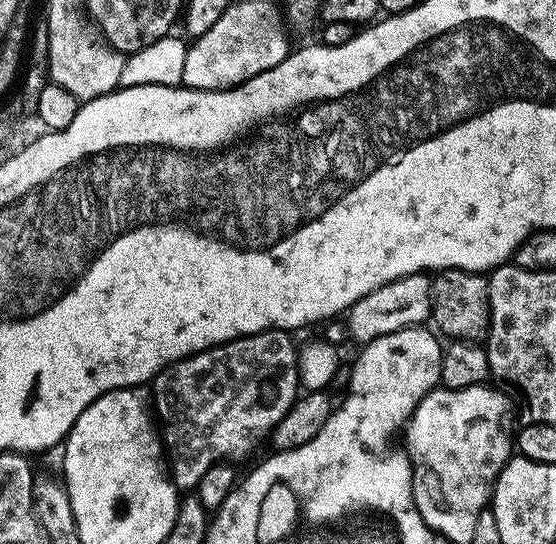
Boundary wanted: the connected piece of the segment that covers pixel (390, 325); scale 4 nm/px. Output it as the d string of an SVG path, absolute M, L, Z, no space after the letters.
M413 273L407 277L396 279L392 283L377 285L371 293L361 297L350 306L345 314L346 329L359 346L364 347L370 341L380 339L380 335L388 335L392 331L421 326L431 320L430 316L430 282L426 273Z

